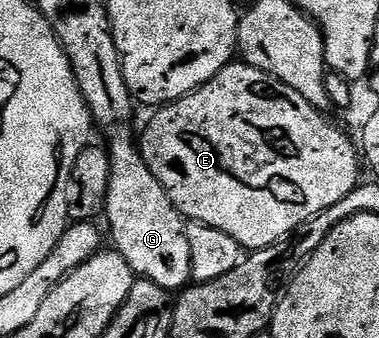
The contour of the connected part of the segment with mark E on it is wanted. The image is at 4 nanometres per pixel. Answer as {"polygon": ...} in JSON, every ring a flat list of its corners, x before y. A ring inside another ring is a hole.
{"polygon":[[228,64,211,81,204,83,186,97,161,106,155,113,158,114,147,123,146,130,140,133,140,152,148,163,152,175,156,175,156,179,164,187,168,199,172,199,172,203,178,208,178,212,182,214,183,218,199,221,208,227,216,227,216,231,225,231,226,234,232,235,232,239,236,239,236,243,242,245,243,250,266,249,270,245,282,241,292,230,300,227,300,223,312,219,312,215,320,215,320,211,328,211,328,207,332,207,332,203,340,203,340,199,344,199,344,195,348,195,360,183,360,177,358,177,360,149,355,138,353,141,344,130,337,129,326,118,327,114,321,109,312,107,312,103,308,103,308,99,304,99,302,93,292,91,292,87,280,83,280,79,251,65]]}

